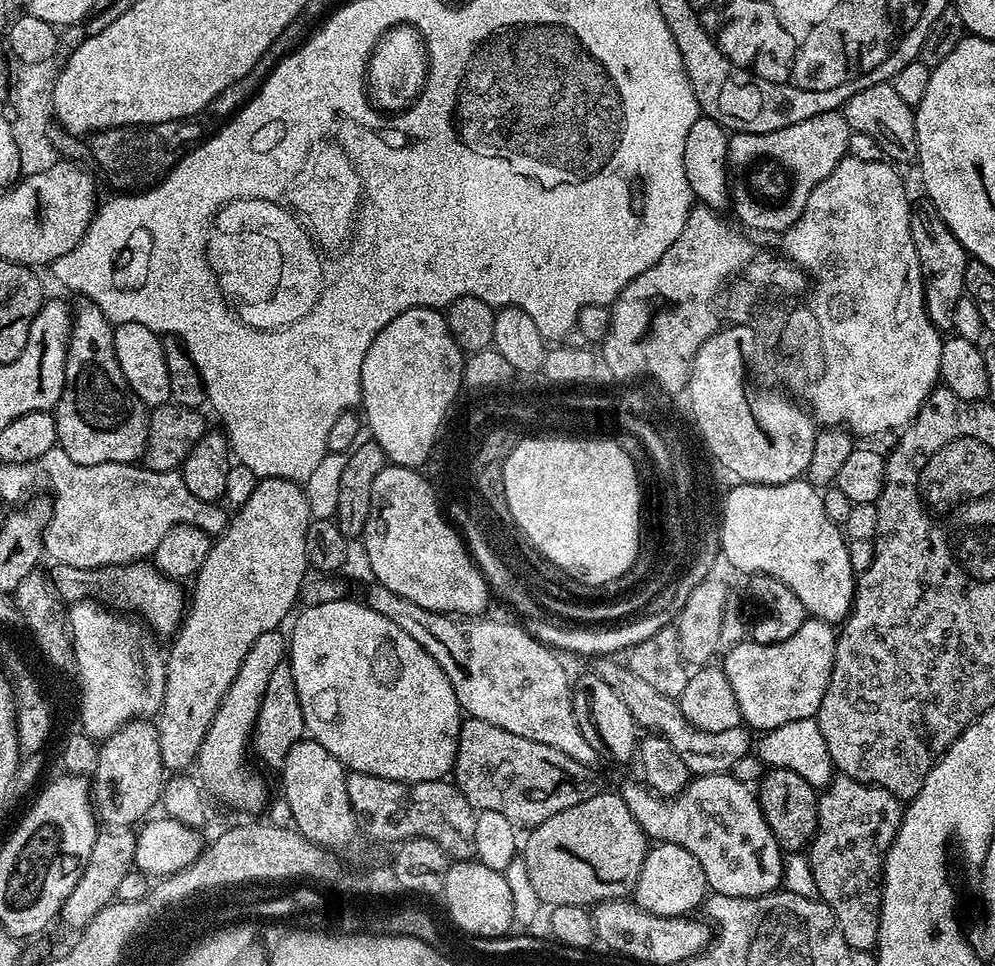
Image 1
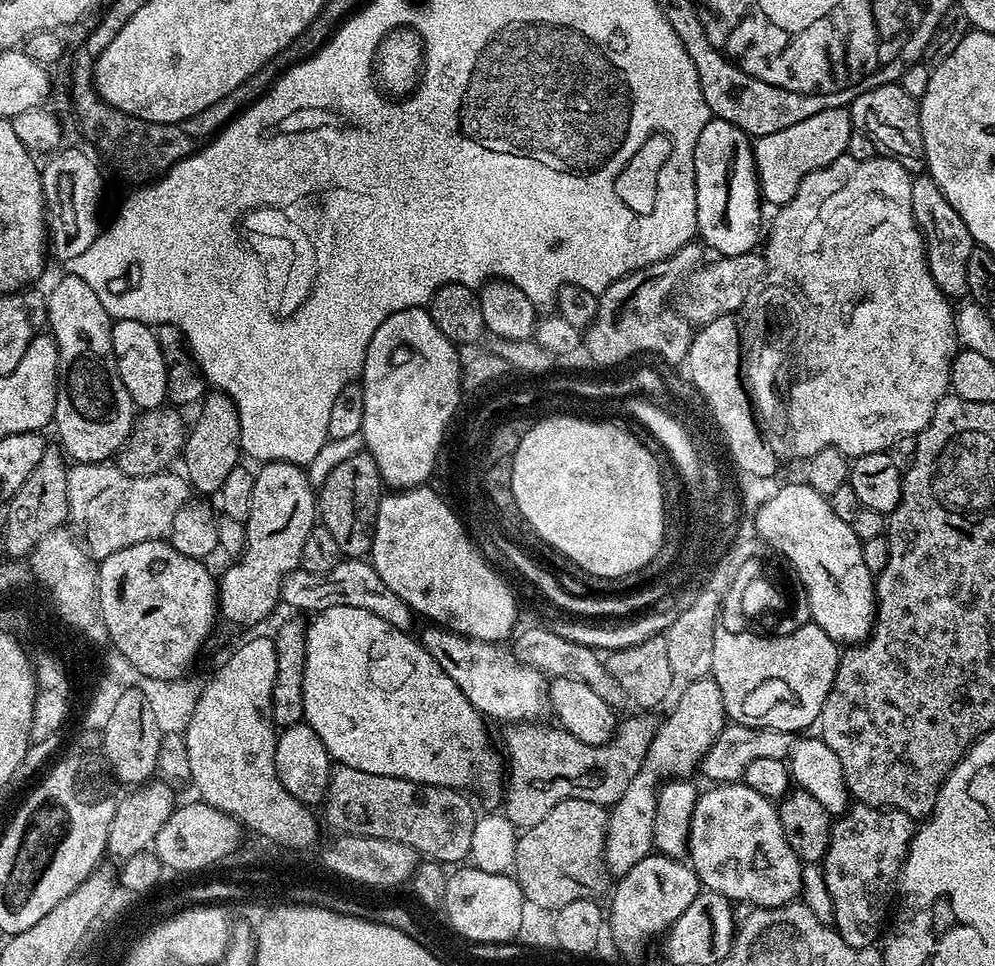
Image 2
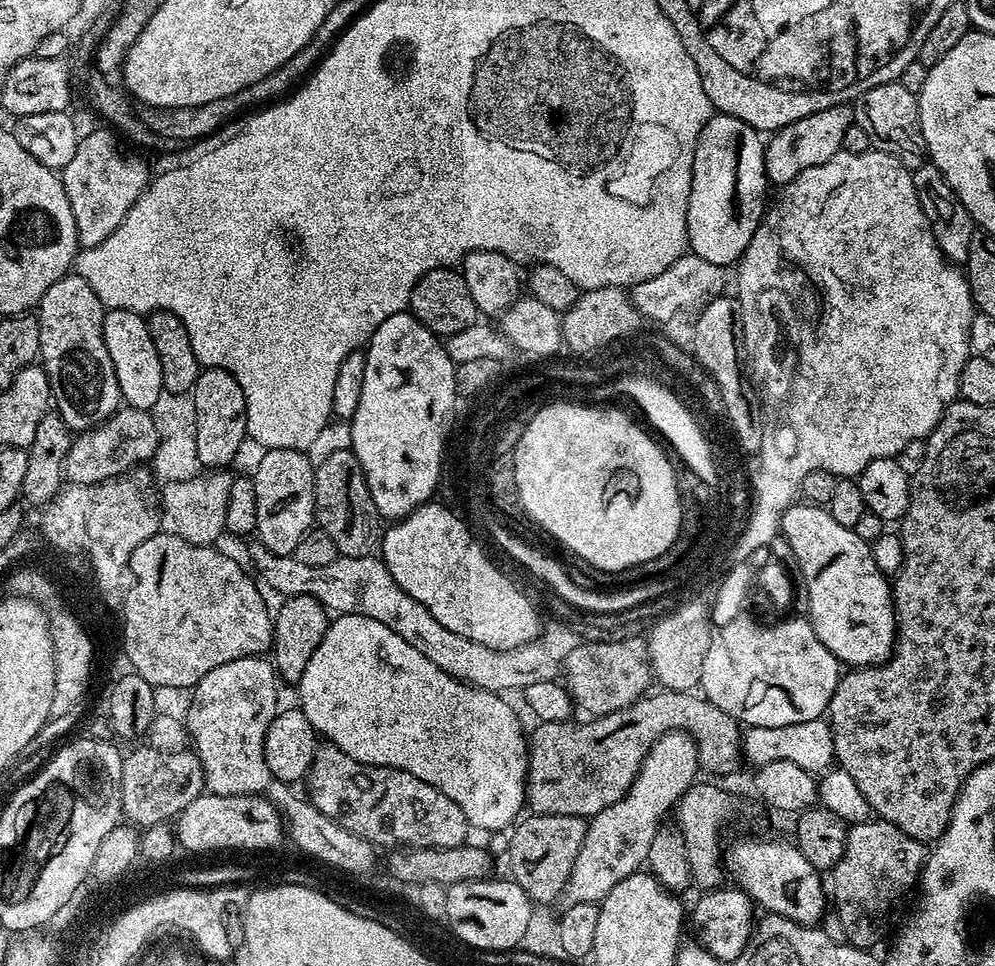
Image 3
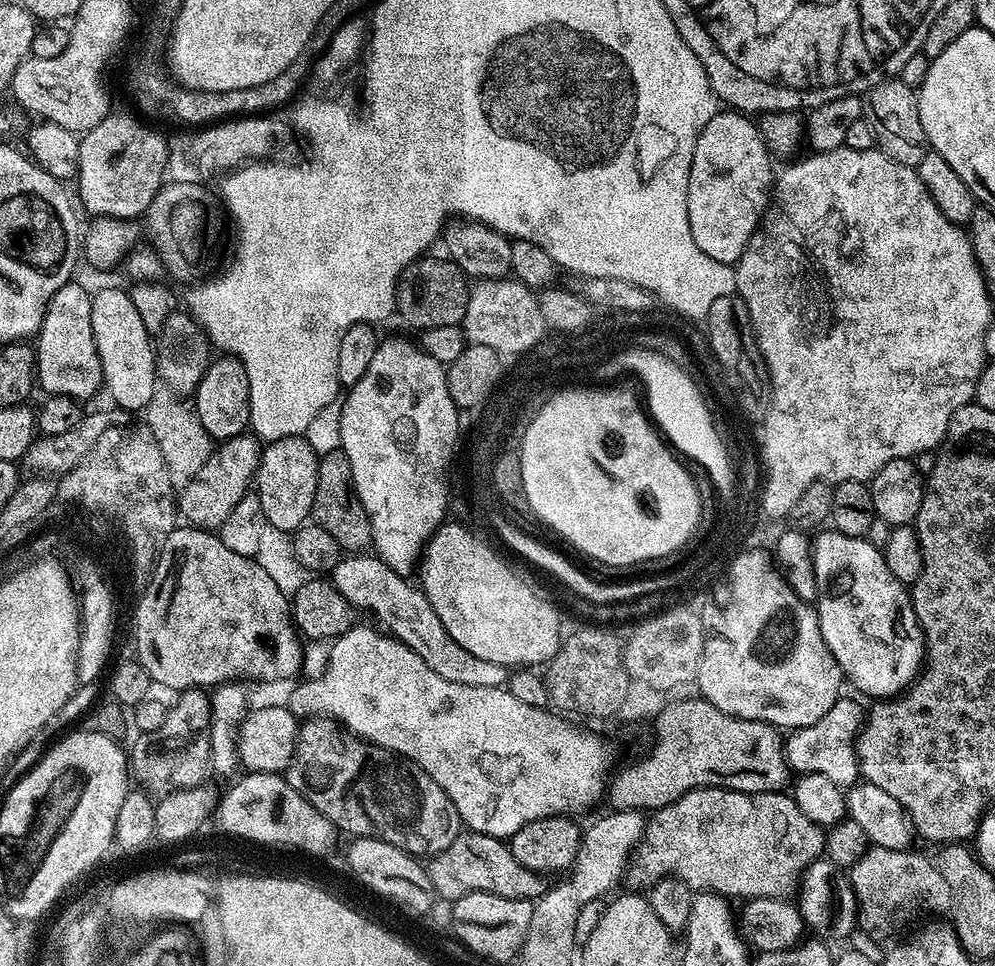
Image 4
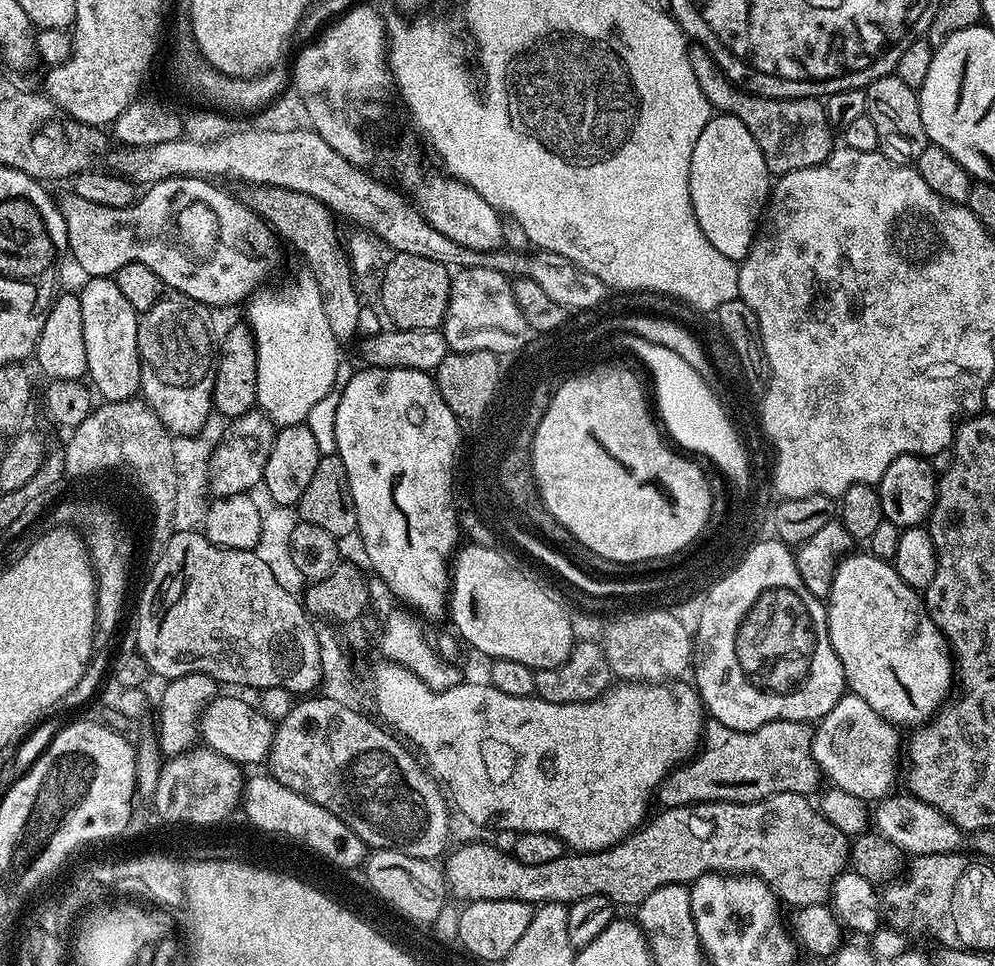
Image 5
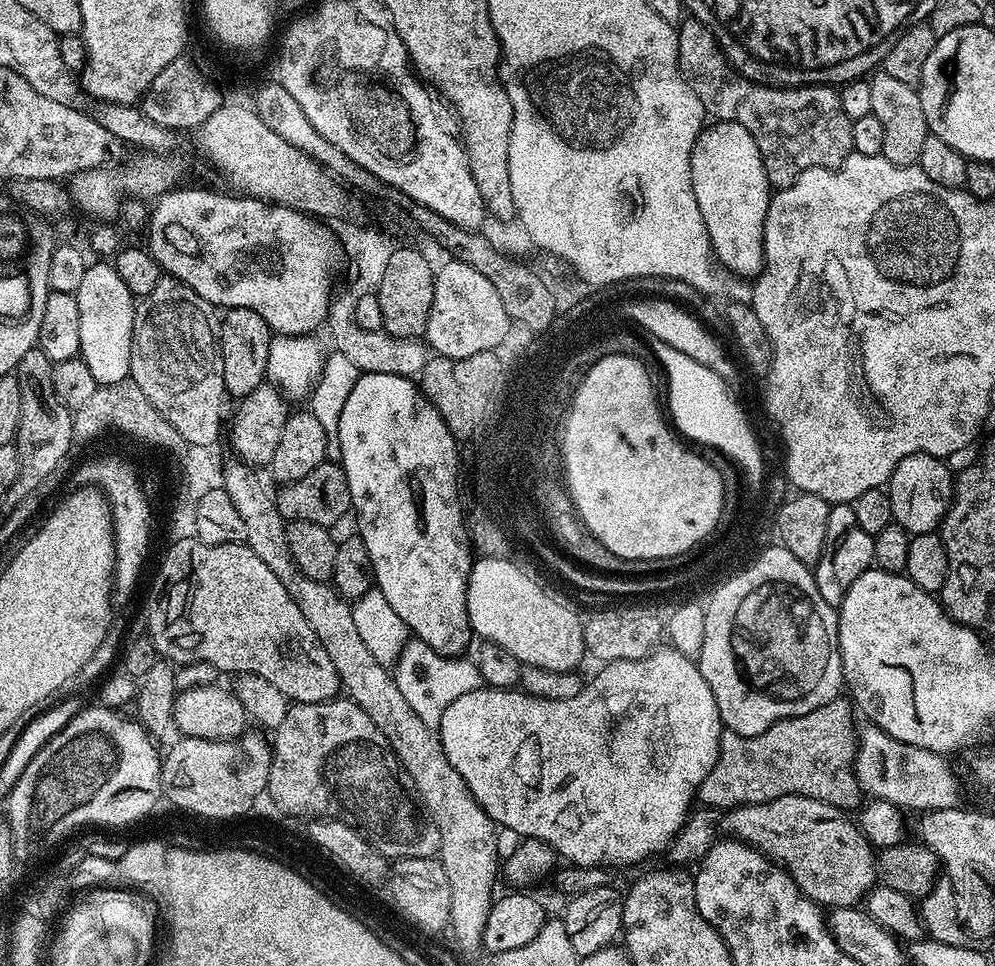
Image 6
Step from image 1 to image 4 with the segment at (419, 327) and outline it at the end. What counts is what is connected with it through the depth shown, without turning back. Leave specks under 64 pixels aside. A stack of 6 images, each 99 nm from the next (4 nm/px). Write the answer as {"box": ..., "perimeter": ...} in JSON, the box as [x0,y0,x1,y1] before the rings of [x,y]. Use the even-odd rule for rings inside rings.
{"box":[340,336,462,576],"perimeter":[[[392,336],[389,340],[386,340],[386,338],[381,339],[378,350],[374,350],[374,358],[370,361],[370,367],[367,368],[366,374],[362,374],[362,378],[358,378],[358,382],[354,387],[347,389],[346,395],[340,404],[340,413],[342,414],[340,448],[350,462],[352,485],[356,487],[358,498],[370,518],[370,526],[372,527],[371,547],[374,549],[375,555],[379,556],[382,562],[386,562],[386,566],[393,568],[400,576],[408,576],[411,573],[411,568],[413,571],[417,567],[428,539],[436,533],[441,524],[445,523],[450,512],[449,486],[442,484],[442,469],[444,468],[444,456],[448,456],[450,448],[458,444],[462,433],[459,428],[458,414],[456,413],[454,402],[450,398],[448,373],[445,365],[439,364],[434,358],[430,358],[430,354],[425,352],[419,343],[411,344],[410,341],[403,340],[400,336]]]}

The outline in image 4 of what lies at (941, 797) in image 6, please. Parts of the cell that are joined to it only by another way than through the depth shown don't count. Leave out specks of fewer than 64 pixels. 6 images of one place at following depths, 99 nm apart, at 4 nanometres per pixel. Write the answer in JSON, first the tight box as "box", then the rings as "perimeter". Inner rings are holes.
{"box":[784,698,866,786],"perimeter":[[[841,698],[814,722],[805,728],[798,728],[787,733],[784,740],[784,760],[793,773],[813,772],[826,774],[830,782],[837,786],[851,786],[860,776],[860,764],[856,760],[856,737],[864,722],[866,712],[856,700]]]}

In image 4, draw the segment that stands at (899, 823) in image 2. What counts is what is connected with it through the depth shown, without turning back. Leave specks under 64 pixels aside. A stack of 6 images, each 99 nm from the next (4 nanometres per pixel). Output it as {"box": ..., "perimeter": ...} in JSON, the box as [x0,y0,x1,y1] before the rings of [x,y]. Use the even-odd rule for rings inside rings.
{"box":[847,846,951,942],"perimeter":[[[869,846],[847,869],[856,899],[856,923],[859,931],[879,942],[886,941],[891,932],[904,928],[923,912],[947,913],[951,906],[950,887],[938,870],[937,861],[924,852],[908,848],[877,848]]]}

